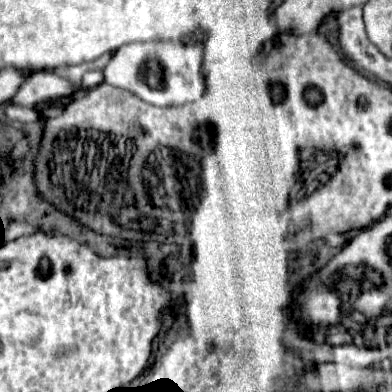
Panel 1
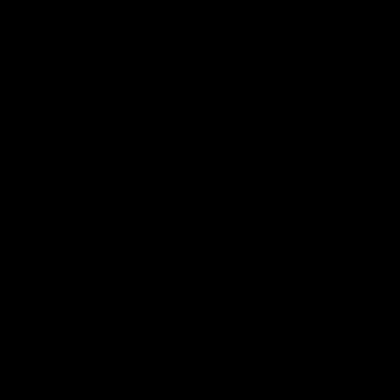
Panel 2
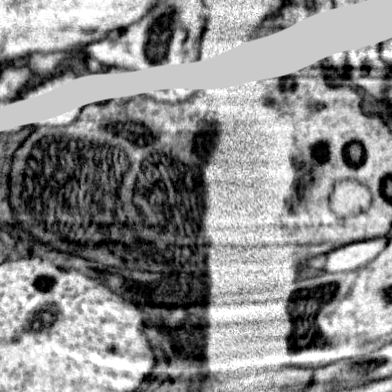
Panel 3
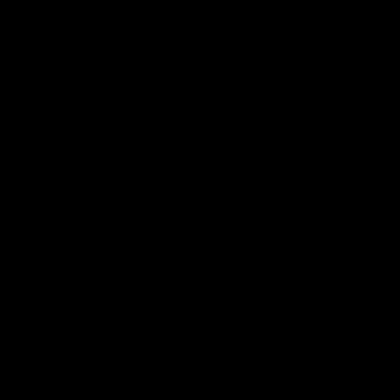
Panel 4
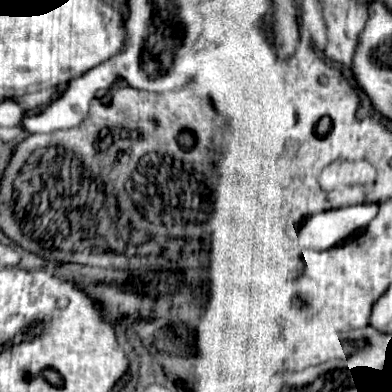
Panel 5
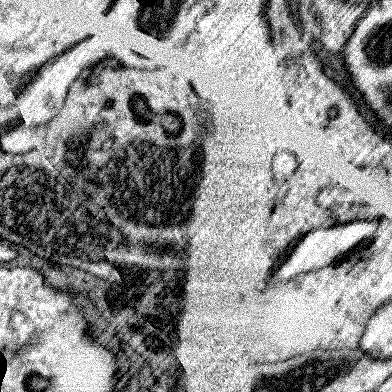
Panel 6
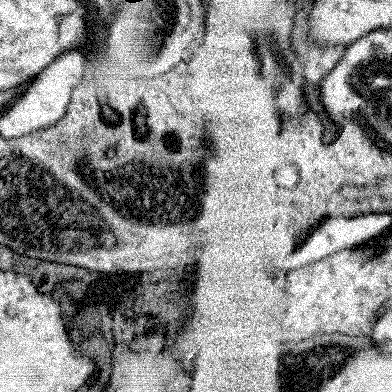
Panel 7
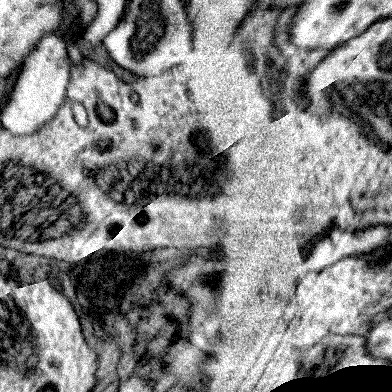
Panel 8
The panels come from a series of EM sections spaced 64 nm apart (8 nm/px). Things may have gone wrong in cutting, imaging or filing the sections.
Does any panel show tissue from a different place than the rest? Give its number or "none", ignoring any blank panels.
none

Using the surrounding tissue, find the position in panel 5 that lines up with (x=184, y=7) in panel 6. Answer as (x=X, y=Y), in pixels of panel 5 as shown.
(x=185, y=40)

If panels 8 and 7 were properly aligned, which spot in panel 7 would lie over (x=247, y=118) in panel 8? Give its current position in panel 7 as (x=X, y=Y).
(x=252, y=120)

